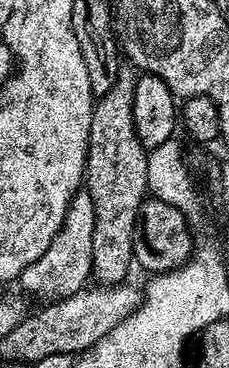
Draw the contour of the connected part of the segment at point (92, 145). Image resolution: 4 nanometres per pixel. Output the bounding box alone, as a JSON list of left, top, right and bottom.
[84,66,148,287]

